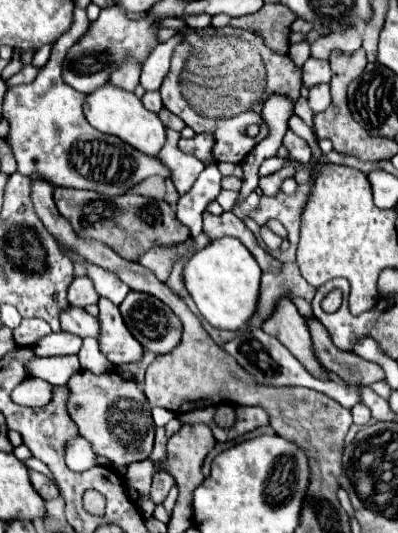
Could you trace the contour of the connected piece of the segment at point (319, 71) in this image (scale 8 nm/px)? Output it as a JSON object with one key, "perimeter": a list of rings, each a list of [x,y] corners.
{"perimeter":[[[310,56],[302,68],[302,80],[308,88],[312,88],[314,84],[330,82],[330,62]]]}

